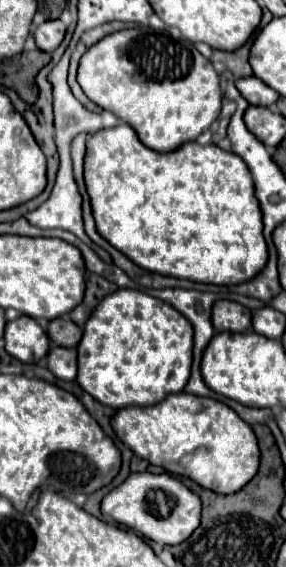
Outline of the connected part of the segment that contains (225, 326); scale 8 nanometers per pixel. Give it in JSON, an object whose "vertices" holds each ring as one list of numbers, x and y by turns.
{"vertices":[[216,301,212,309,212,325,216,331,242,333,250,327,250,309,234,301]]}

